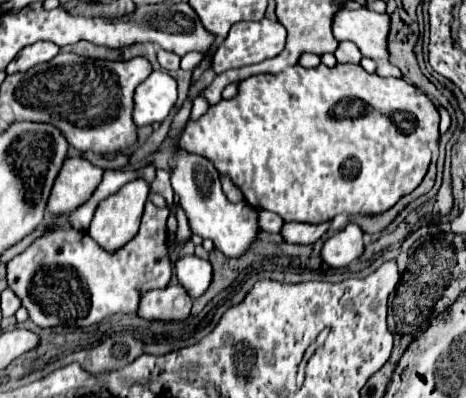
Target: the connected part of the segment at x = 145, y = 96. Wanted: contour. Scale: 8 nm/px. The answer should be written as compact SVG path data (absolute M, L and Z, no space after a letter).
M152 71L134 93L134 123L162 123L176 103L176 79L166 71Z

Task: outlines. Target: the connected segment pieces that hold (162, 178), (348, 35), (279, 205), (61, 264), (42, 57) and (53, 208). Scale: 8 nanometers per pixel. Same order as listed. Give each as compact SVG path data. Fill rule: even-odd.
M166 169L158 171L156 181L150 183L150 193L162 195L168 201L168 205L172 205L172 195L174 193L172 193L172 185L170 185L170 171L166 171Z
M368 7L358 11L344 9L334 19L334 37L338 41L352 41L364 57L374 61L388 59L388 35L390 35L390 15L376 13Z
M320 63L314 69L304 69L302 65L292 65L278 75L252 75L252 77L240 81L236 97L218 101L200 119L196 119L196 121L190 119L186 123L186 127L180 135L178 147L186 153L196 153L196 155L212 161L220 175L228 175L232 179L232 183L242 189L244 201L250 203L254 209L274 211L284 221L324 223L340 213L350 213L350 215L354 215L354 213L368 213L368 215L382 213L382 211L390 209L392 205L396 205L404 195L412 193L422 183L422 179L428 171L428 165L432 159L430 145L432 145L432 141L440 139L438 125L440 125L440 113L438 113L436 105L424 93L418 93L418 87L414 87L412 83L408 83L404 79L384 79L376 73L370 75L360 65L352 65L352 63L334 65L334 67L326 67L324 63ZM400 111L406 113L406 119L392 119L392 115L400 113Z
M146 201L138 235L116 253L98 247L86 231L56 229L8 261L8 287L20 295L38 327L86 327L116 313L136 313L142 295L150 289L168 287L172 277L170 249L166 245L168 215L170 209L158 209L152 201Z
M36 41L34 45L24 47L16 55L16 59L10 61L10 65L6 67L6 75L28 71L30 67L34 67L38 63L46 63L46 61L54 59L58 51L60 51L60 47L56 43L52 43L52 41Z
M68 157L54 181L48 211L66 215L86 203L102 179L102 169L82 157Z

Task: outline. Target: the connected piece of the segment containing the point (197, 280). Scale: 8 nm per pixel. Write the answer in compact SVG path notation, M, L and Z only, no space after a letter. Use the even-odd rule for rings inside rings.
M196 255L176 261L176 275L190 297L200 297L212 283L212 265Z

